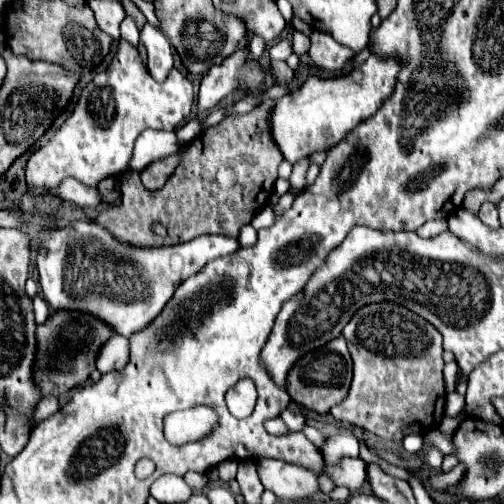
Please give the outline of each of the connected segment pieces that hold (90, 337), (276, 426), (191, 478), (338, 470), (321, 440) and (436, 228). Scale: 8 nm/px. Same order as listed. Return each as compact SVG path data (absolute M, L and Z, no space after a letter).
M54 311L48 315L46 323L36 327L36 359L32 365L34 385L40 389L42 397L64 395L72 387L84 385L90 373L96 369L96 357L100 347L114 335L114 329L104 325L98 317L80 311Z
M276 417L276 419L270 419L270 421L266 421L266 431L270 433L270 435L288 435L290 433L290 429L286 427L286 423L280 419L280 417Z
M186 473L186 475L184 475L184 479L186 479L186 483L188 483L192 489L196 489L196 491L206 489L206 485L208 485L206 475L198 475L198 473Z
M342 459L340 465L330 467L330 477L336 485L346 485L350 487L350 491L360 489L360 485L366 479L366 463L362 459Z
M305 425L304 429L302 430L304 435L306 435L307 439L314 443L316 447L318 447L318 450L321 452L322 445L326 442L326 437L318 431L317 429L311 427L310 425Z
M428 221L428 223L424 223L422 227L416 229L416 235L424 237L424 239L426 237L436 237L436 235L444 233L444 229L448 229L446 221Z

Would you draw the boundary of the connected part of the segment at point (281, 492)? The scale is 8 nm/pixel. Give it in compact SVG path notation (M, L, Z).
M262 459L256 463L258 477L264 489L274 491L278 497L300 499L320 491L319 476L316 473L280 459Z

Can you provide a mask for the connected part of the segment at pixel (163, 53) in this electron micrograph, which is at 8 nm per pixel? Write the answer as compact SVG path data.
M146 23L140 31L140 39L148 51L148 71L156 81L162 83L174 67L172 45L168 43L168 37L150 23Z

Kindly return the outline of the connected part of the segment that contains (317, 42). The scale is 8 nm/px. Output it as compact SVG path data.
M312 31L310 39L312 39L312 47L310 47L308 55L320 71L342 69L344 63L354 55L354 51L336 43L330 35L326 35L322 31Z

